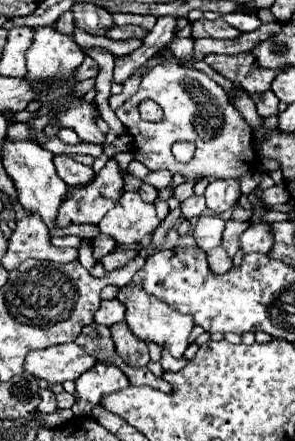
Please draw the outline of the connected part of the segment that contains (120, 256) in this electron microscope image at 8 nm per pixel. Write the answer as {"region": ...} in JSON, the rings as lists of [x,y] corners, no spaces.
{"region":[[[128,247],[128,249],[116,249],[116,251],[108,253],[106,257],[102,257],[100,263],[104,265],[106,271],[114,271],[114,269],[126,265],[126,263],[128,263],[132,257],[136,257],[136,255],[138,255],[138,251],[132,249],[132,247]]]}

